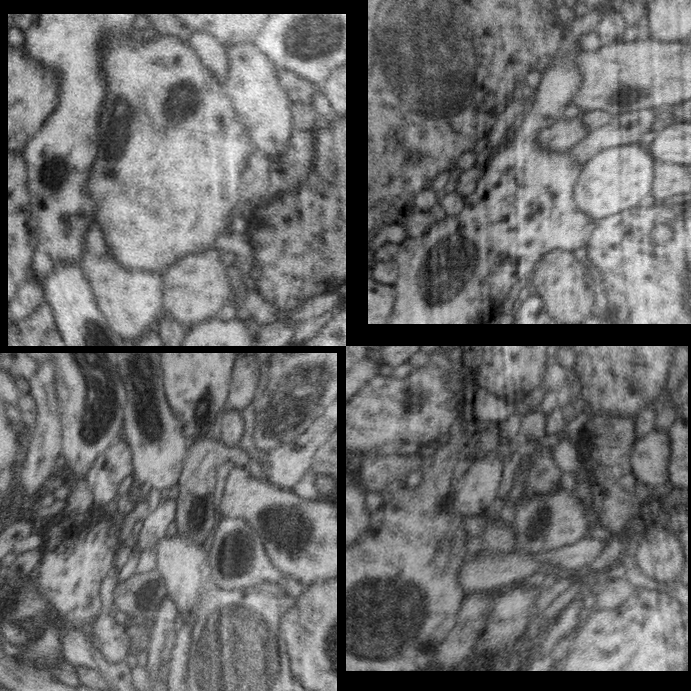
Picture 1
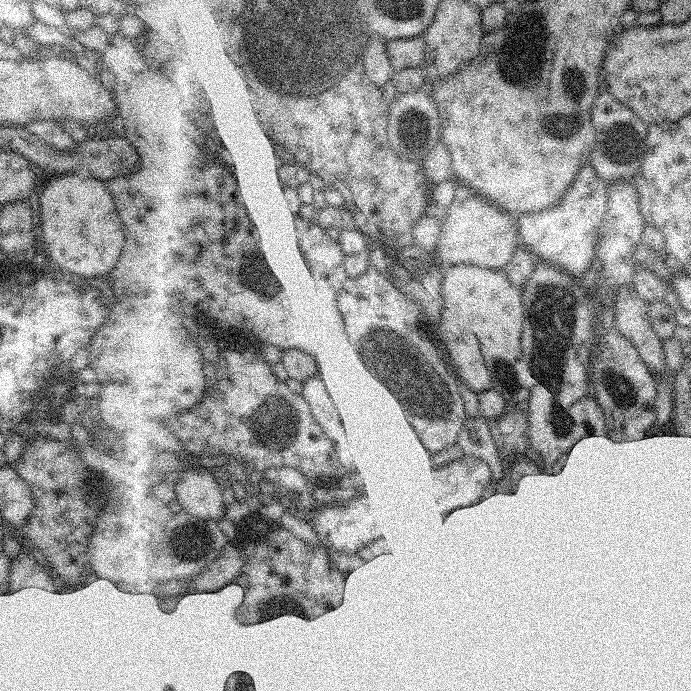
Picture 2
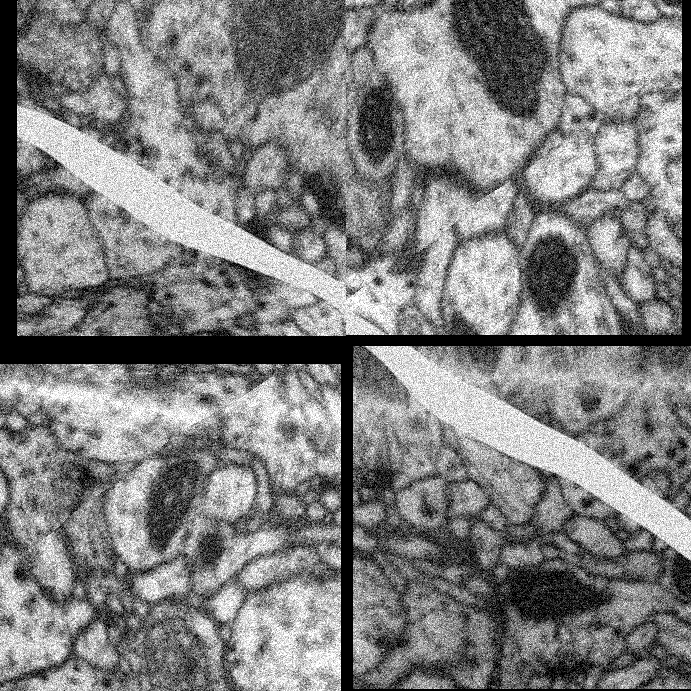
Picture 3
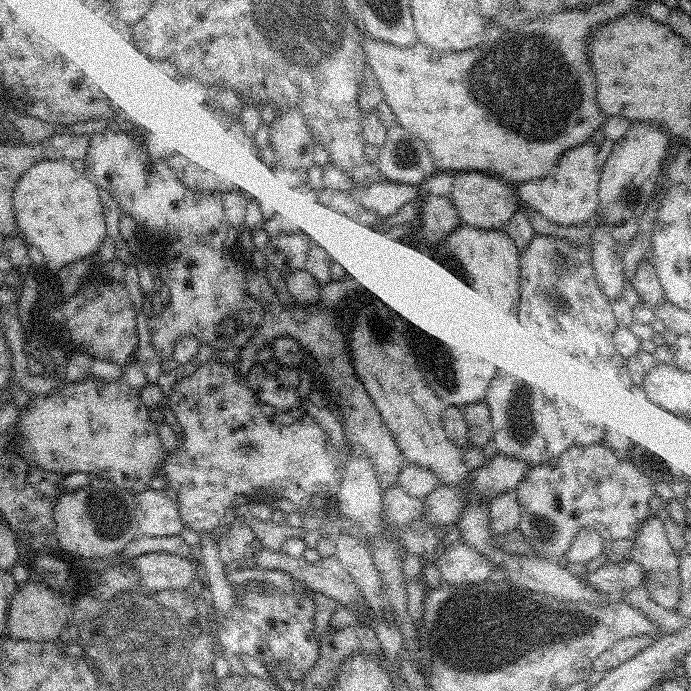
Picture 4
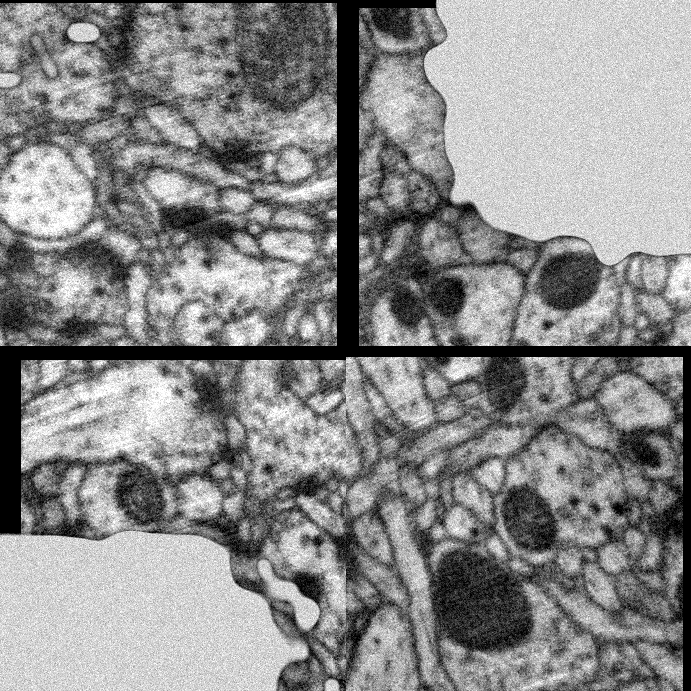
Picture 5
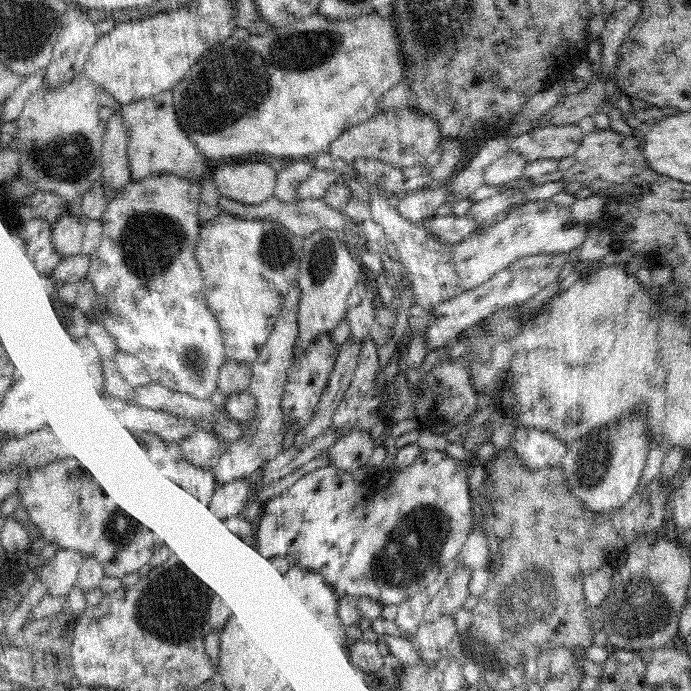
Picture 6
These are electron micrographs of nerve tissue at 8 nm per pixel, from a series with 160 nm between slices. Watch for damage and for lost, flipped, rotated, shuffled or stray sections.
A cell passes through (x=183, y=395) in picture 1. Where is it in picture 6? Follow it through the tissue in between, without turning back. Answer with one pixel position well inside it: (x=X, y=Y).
(x=246, y=265)

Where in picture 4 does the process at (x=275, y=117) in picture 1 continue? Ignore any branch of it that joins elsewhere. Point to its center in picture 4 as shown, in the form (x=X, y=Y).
(x=444, y=14)

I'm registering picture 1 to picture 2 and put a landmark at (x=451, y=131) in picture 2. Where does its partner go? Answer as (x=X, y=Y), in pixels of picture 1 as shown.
(x=250, y=165)

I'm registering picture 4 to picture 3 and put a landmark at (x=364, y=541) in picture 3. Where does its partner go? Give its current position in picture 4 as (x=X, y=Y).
(x=303, y=560)

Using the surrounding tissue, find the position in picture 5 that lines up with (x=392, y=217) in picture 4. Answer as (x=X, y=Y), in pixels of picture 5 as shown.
(x=403, y=264)

